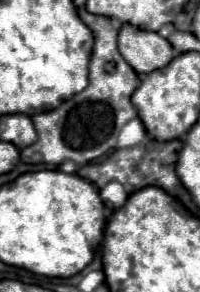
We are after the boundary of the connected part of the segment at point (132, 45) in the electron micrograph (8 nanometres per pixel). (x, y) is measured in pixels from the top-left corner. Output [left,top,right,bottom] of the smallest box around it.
[119,25,175,73]

